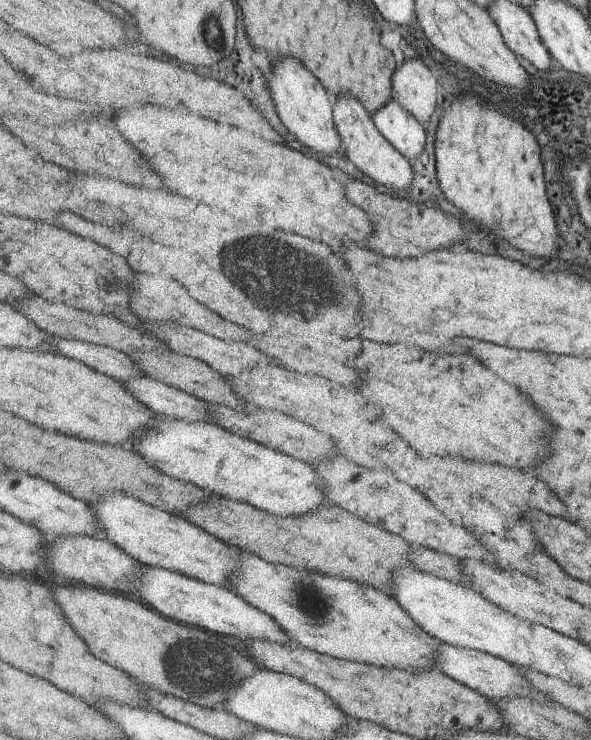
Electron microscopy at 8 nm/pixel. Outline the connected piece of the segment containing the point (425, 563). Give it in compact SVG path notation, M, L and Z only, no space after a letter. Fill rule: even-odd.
M414 544L411 546L411 560L423 572L428 572L443 578L443 580L455 581L457 584L463 584L463 586L467 587L469 579L461 576L458 560L453 556Z

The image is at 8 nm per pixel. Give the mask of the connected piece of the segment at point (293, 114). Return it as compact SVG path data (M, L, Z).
M287 58L285 62L277 64L273 74L275 78L271 82L271 92L283 124L311 151L323 152L328 156L344 152L343 140L333 118L333 102L329 98L329 91L321 86L321 82L295 58Z

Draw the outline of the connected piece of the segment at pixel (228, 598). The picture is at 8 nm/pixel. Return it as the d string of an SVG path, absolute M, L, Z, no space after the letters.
M140 565L142 584L138 593L150 603L150 606L164 616L179 622L187 622L193 626L201 626L219 635L230 634L244 643L252 640L268 640L276 643L290 643L290 636L283 630L282 625L266 612L249 604L231 587L212 585L196 578L185 576L183 573L161 567Z

